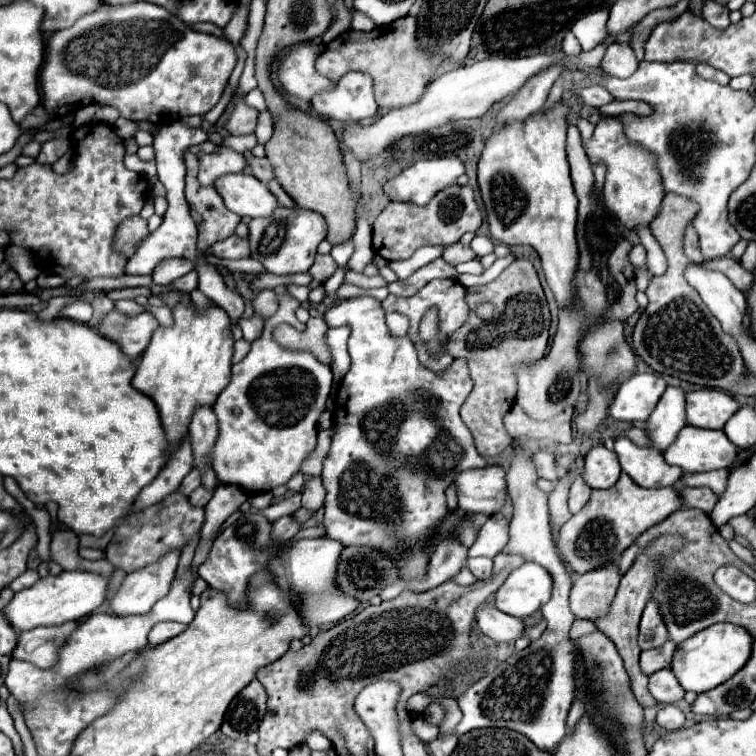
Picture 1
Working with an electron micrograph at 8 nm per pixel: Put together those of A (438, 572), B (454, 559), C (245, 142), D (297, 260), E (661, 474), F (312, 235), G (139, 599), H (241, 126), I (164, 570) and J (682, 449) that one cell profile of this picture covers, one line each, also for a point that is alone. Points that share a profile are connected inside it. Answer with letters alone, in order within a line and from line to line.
A B
C
D F
E
G I
H
J

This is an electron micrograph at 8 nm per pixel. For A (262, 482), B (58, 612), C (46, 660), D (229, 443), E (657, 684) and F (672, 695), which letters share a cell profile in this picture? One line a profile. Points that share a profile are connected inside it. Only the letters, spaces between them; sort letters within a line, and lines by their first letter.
A D
B
C
E F

